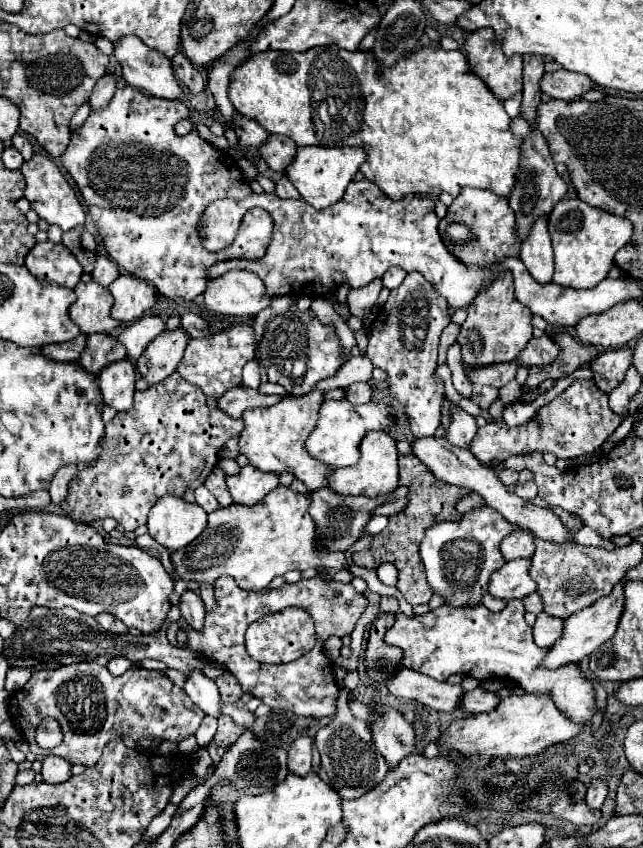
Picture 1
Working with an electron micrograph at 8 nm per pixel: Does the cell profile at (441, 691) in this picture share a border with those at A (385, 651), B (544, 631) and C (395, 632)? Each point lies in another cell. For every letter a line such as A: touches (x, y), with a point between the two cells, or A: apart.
A: touches (394, 674)
B: apart
C: touches (424, 674)

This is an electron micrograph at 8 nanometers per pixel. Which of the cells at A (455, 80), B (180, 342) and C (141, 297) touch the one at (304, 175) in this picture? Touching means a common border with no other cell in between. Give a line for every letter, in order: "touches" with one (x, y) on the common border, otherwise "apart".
A: touches (340, 145)
B: apart
C: apart

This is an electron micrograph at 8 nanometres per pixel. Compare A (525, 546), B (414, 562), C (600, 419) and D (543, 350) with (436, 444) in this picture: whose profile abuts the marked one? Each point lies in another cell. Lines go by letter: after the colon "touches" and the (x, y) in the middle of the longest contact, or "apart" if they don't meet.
A: touches (529, 531)
B: touches (436, 477)
C: touches (480, 461)
D: apart

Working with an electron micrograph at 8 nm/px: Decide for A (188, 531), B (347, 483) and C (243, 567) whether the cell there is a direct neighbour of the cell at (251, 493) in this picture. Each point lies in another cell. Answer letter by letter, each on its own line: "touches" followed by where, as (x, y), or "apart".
A: apart
B: apart
C: touches (257, 502)

